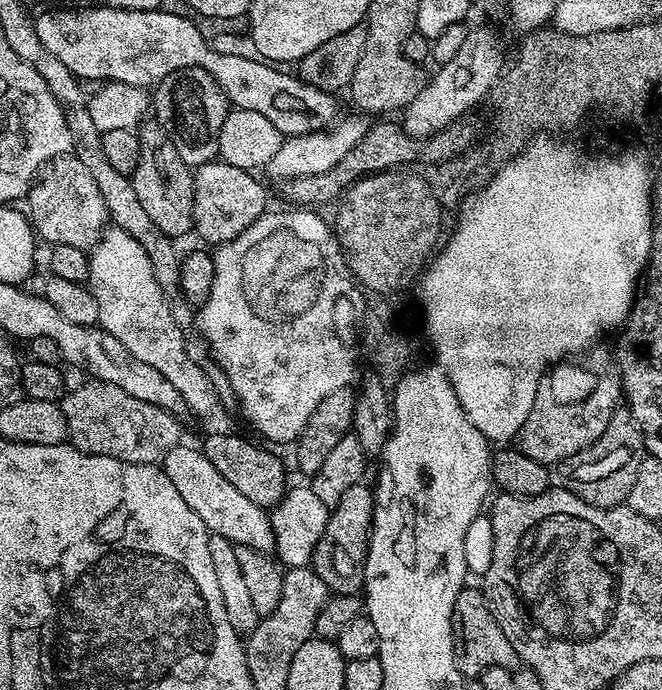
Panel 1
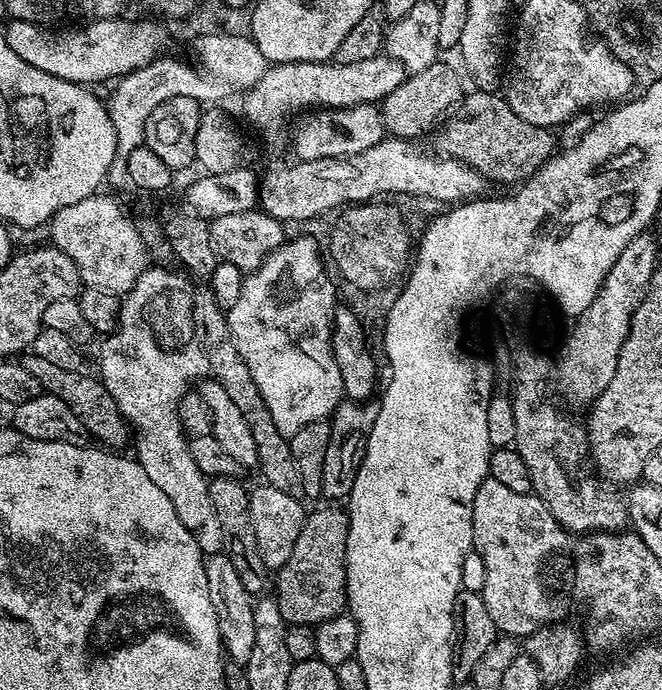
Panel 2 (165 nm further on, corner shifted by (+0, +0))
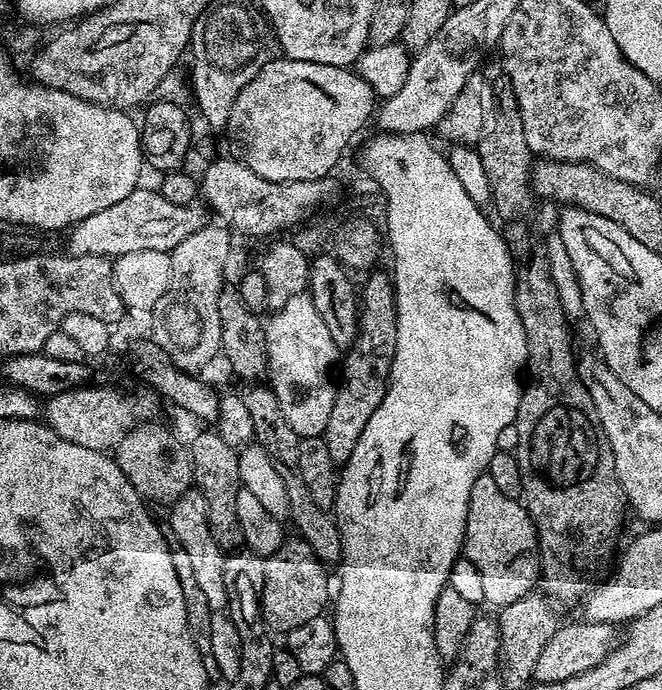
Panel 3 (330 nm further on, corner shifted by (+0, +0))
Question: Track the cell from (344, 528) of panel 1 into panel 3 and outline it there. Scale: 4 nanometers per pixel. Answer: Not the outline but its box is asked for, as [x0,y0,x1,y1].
[260,538,330,634]

